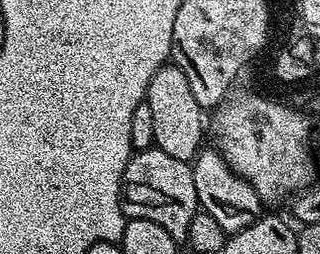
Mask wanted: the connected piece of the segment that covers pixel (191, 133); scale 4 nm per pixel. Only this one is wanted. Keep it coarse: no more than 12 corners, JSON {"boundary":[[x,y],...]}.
{"boundary":[[161,66],[144,101],[157,150],[193,163],[208,122],[180,67]]}

